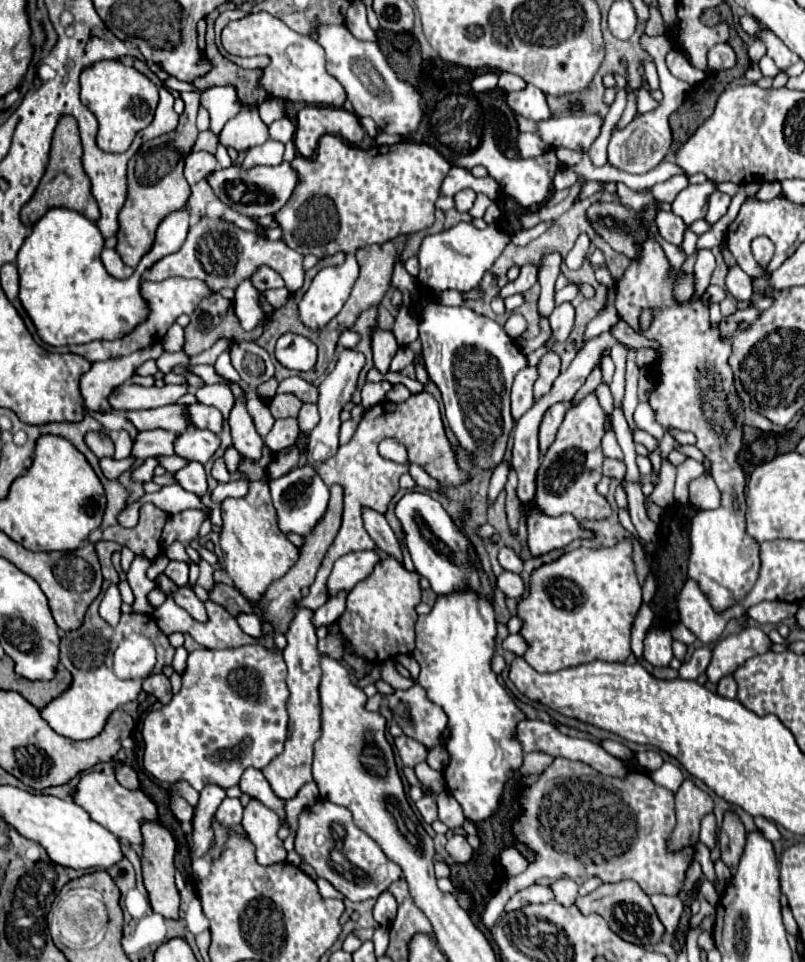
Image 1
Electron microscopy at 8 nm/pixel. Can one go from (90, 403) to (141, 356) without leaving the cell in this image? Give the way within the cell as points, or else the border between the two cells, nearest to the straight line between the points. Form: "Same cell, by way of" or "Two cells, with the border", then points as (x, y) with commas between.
Same cell, by way of (112, 373)

